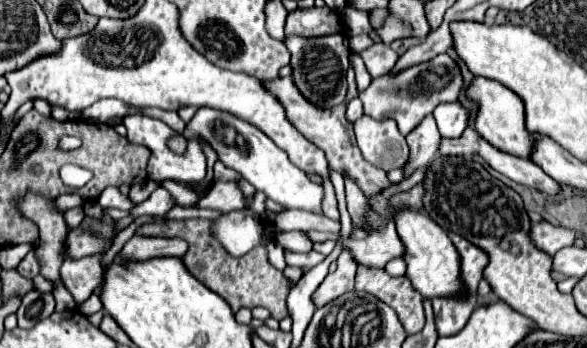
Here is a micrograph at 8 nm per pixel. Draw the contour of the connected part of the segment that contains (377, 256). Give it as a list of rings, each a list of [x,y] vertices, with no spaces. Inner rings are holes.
[[[388,216],[388,228],[384,228],[384,232],[370,232],[364,240],[346,240],[342,250],[350,250],[356,264],[384,268],[392,256],[402,256],[404,246],[396,236],[392,216]]]

